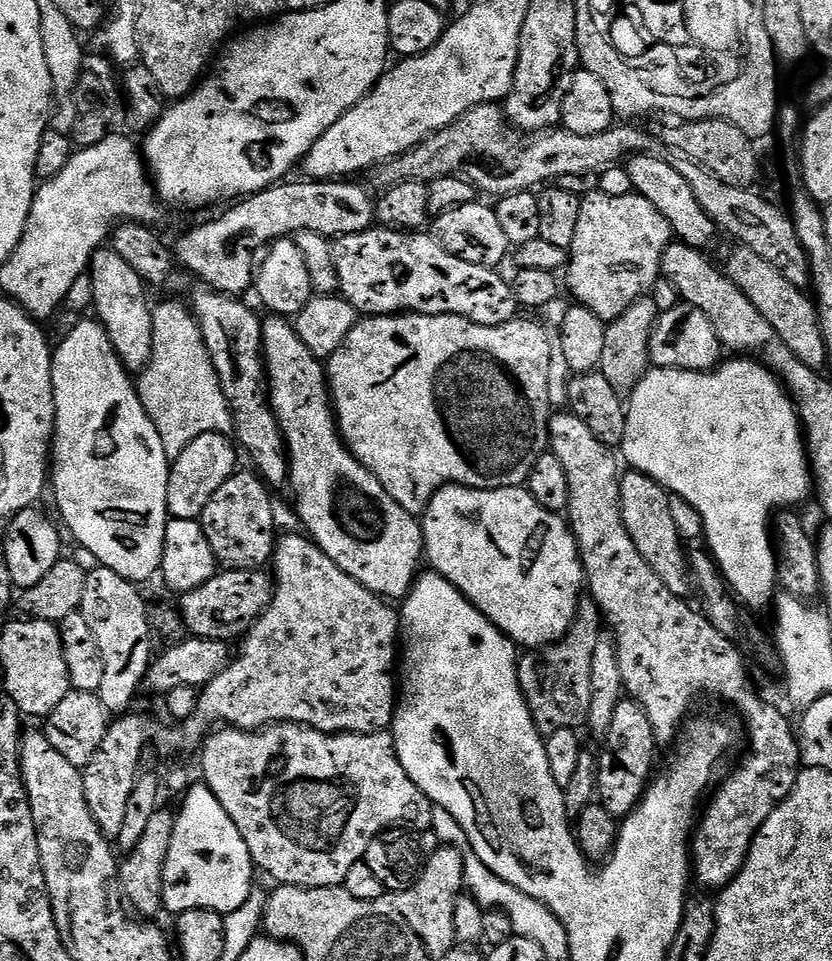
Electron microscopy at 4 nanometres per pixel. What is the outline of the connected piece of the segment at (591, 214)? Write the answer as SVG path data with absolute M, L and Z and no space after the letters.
M593 190L580 202L578 226L566 265L567 291L572 291L579 307L592 310L606 322L617 320L631 304L649 295L661 279L662 258L673 240L670 222L646 198L635 194L611 196Z

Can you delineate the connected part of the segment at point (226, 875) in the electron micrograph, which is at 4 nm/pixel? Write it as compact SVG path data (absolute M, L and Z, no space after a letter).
M203 782L193 783L181 800L184 801L180 812L175 813L174 838L170 838L170 854L166 854L162 874L163 907L173 914L199 908L221 914L238 910L254 891L254 865L238 826Z

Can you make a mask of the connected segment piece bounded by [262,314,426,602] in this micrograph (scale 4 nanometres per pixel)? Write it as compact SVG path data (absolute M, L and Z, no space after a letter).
M275 314L269 315L263 321L264 329L262 330L262 338L264 339L264 362L266 365L266 383L270 393L270 403L276 421L280 424L280 429L284 435L284 442L288 446L288 479L290 481L290 489L296 495L294 507L303 524L303 531L311 538L313 543L324 551L326 558L330 558L330 562L334 562L334 566L338 566L338 570L342 570L350 578L354 578L354 582L358 582L362 586L366 586L366 590L370 590L376 596L383 596L389 602L403 601L404 597L412 590L412 585L416 583L417 576L422 571L422 561L425 559L424 550L424 530L421 521L415 516L411 516L406 510L402 510L402 506L398 506L398 502L394 502L394 498L390 498L390 494L386 494L386 490L382 490L382 482L378 482L378 478L374 478L374 474L370 474L370 470L366 470L366 466L362 466L362 462L358 462L358 458L354 458L354 454L349 450L344 442L343 436L340 435L338 421L334 411L332 402L332 393L328 391L328 374L325 365L314 354L310 354L310 349L306 346L306 342L302 342L302 338L298 338L295 327L285 317Z

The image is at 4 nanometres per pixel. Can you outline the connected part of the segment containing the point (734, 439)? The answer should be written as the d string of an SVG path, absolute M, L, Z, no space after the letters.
M728 358L710 372L683 372L677 368L652 368L638 382L636 389L630 393L626 400L628 417L626 418L626 434L622 445L622 460L629 469L641 472L664 487L665 492L673 497L681 496L694 511L700 515L704 523L704 540L707 551L716 562L724 583L728 585L733 597L738 598L741 605L749 609L764 608L773 603L778 592L776 578L776 553L774 540L770 535L770 521L781 510L792 510L804 499L809 499L813 491L812 473L808 462L806 441L800 426L800 418L796 414L796 406L792 402L783 384L777 380L763 363L752 358Z

